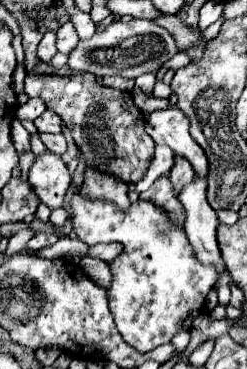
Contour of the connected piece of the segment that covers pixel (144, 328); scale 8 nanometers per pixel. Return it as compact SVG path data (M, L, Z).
M75 193L71 197L69 205L71 205L69 219L73 223L73 231L77 233L77 239L81 239L87 245L113 243L113 241L123 245L123 253L117 255L109 263L113 281L111 281L111 287L107 289L109 309L115 317L115 325L117 325L123 341L127 345L131 345L133 349L147 353L163 343L170 342L179 331L189 331L195 315L201 313L201 307L205 303L209 289L217 281L217 271L215 271L215 265L203 265L197 259L185 231L167 217L165 209L161 209L153 201L145 201L145 199L131 203L129 209L119 209L111 201L89 199L79 193Z

